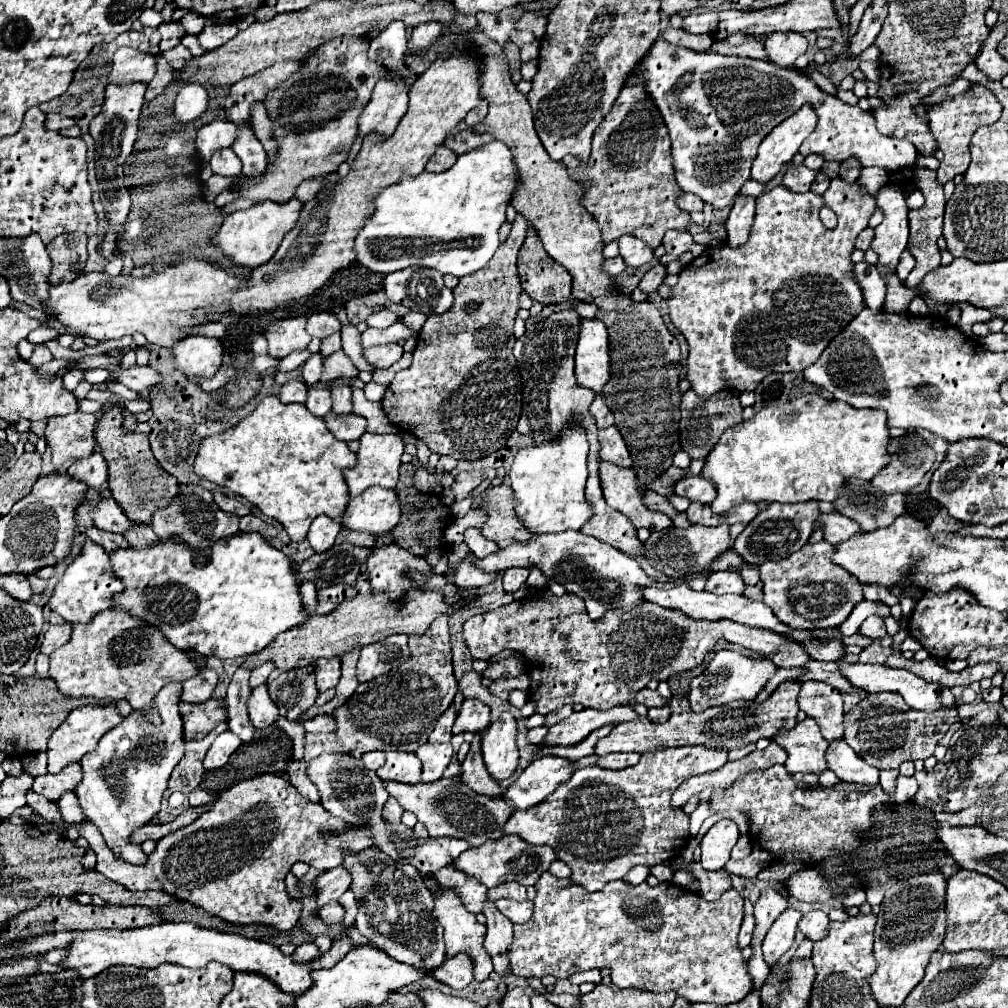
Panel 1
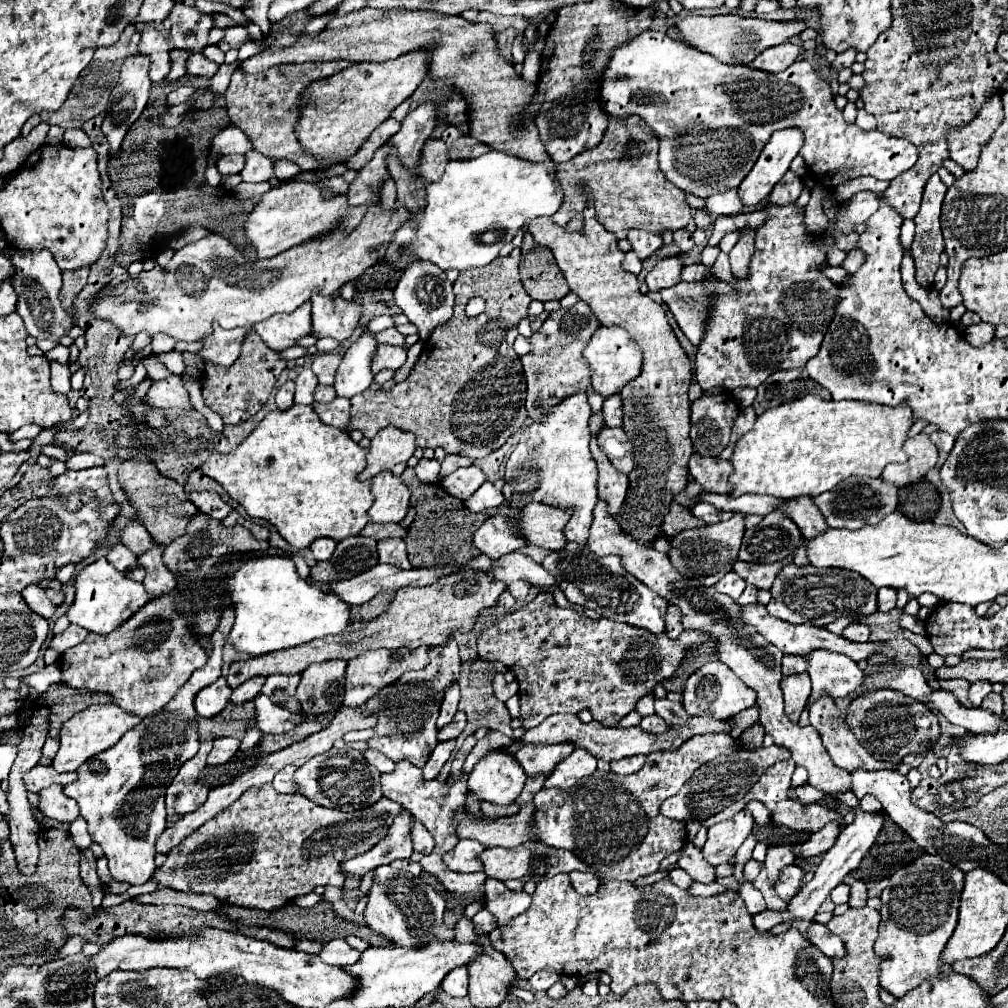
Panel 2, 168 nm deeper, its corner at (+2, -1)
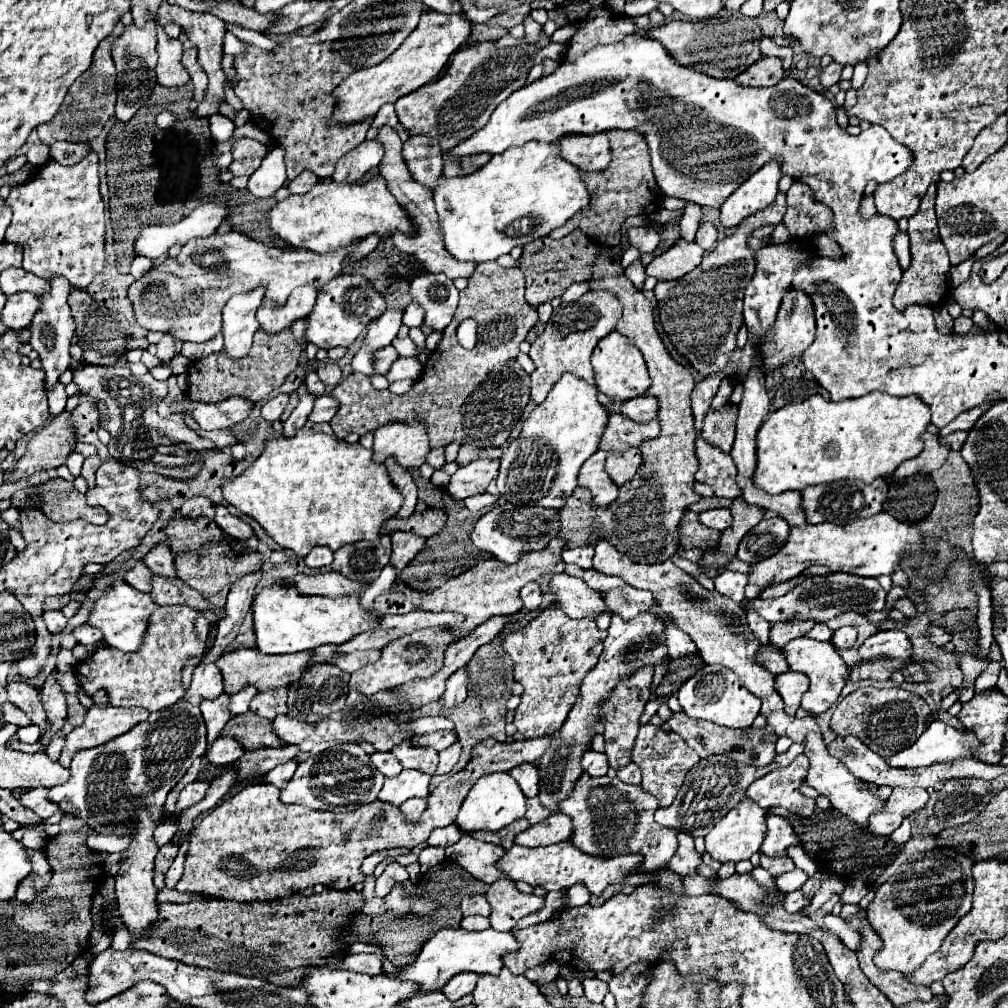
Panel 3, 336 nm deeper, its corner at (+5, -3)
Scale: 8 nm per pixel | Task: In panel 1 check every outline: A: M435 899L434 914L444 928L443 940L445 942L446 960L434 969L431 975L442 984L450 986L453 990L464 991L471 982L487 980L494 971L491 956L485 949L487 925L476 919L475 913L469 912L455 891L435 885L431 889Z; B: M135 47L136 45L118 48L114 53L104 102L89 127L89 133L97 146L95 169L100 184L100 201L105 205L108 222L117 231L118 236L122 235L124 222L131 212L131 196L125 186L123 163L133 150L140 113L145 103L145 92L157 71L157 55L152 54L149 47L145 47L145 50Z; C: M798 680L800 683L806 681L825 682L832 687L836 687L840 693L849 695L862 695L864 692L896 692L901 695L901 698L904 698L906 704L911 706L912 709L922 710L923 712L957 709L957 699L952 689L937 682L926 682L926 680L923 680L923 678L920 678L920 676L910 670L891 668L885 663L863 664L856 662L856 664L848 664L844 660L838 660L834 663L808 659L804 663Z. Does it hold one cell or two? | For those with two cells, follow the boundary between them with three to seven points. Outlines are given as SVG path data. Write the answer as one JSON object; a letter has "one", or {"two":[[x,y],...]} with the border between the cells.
{"A":{"two":[[446,957],[462,952],[472,963],[473,980]]},"B":{"two":[[109,83],[129,81],[145,81],[147,83]]},"C":{"two":[[835,662],[836,670],[850,684],[864,691]]}}

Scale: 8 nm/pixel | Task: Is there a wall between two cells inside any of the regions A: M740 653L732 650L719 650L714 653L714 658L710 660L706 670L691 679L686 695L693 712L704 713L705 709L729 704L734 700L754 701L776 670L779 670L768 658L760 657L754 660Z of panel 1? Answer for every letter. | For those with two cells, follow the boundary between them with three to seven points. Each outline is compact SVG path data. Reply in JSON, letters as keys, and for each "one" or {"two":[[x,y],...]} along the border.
{"A":"one"}

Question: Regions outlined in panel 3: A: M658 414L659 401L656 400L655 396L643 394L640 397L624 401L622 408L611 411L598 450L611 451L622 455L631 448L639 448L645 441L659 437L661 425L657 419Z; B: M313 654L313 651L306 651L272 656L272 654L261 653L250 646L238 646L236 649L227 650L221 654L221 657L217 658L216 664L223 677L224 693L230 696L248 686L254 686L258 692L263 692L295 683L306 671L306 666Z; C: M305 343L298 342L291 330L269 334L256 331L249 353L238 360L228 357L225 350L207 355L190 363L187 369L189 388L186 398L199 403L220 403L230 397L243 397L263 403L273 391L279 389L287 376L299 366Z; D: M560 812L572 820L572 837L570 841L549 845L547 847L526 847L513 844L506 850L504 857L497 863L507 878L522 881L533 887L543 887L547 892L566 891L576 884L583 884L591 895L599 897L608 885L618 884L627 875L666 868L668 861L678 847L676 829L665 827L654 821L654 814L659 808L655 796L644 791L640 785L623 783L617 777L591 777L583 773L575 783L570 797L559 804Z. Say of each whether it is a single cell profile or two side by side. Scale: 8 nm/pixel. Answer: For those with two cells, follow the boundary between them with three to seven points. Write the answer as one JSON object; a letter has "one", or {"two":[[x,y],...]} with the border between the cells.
{"A":{"two":[[618,410],[624,416],[639,422],[656,418]]},"B":"one","C":"one","D":{"two":[[569,842],[585,852],[599,856],[638,853],[642,857],[642,869]]}}

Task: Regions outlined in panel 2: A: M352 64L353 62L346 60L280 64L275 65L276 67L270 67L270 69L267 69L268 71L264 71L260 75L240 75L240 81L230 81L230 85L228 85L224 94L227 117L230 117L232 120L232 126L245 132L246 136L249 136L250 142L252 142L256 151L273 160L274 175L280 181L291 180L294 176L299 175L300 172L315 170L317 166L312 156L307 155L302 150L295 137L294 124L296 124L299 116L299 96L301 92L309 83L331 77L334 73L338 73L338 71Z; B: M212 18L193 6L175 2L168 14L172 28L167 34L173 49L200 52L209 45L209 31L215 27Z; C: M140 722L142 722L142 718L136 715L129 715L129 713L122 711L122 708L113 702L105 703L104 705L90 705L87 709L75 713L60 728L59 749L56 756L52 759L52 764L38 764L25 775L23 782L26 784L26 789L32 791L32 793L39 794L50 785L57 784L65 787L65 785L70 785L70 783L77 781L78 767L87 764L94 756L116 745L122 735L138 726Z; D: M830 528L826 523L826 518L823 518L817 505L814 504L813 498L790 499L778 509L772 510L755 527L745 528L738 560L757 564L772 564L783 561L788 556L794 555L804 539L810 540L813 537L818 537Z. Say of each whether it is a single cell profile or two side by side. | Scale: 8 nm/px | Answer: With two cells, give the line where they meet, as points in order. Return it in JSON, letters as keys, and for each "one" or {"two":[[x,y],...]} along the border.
{"A":{"two":[[273,160],[290,160],[302,170]]},"B":"one","C":{"two":[[51,764],[55,770],[60,772],[76,772]]},"D":{"two":[[779,508],[797,526],[803,539]]}}

